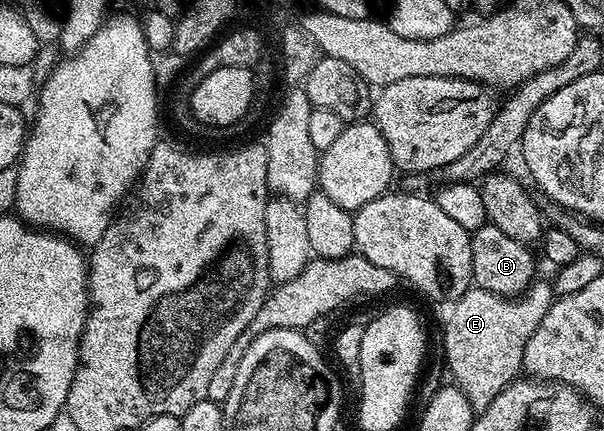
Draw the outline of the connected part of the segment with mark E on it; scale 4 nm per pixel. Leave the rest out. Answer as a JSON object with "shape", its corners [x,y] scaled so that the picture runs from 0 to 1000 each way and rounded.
{"shape":[[[889,645],[881,661],[861,687],[839,689],[826,687],[808,677],[801,668],[786,664],[765,680],[763,687],[747,708],[742,724],[742,745],[735,752],[735,826],[742,833],[742,854],[748,861],[753,898],[762,900],[772,914],[783,958],[793,961],[838,905],[838,896],[848,889],[863,870],[868,852],[868,814],[871,794],[877,794],[877,775],[904,738],[904,719],[911,719],[917,694],[916,661]]]}

